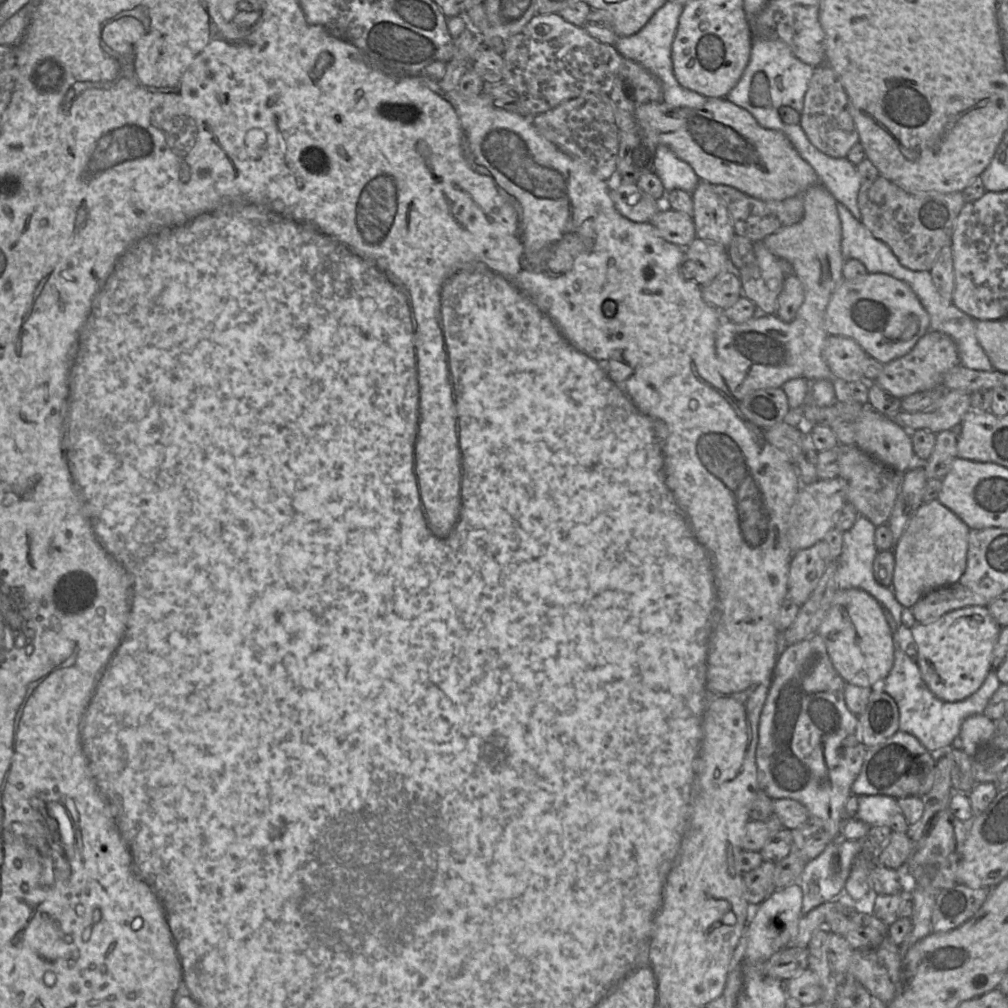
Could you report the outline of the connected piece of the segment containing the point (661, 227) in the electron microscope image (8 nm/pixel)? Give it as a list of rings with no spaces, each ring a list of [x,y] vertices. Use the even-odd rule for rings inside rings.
[[[661,208],[649,222],[661,236],[679,247],[687,247],[695,238],[695,225],[692,216],[669,208]]]

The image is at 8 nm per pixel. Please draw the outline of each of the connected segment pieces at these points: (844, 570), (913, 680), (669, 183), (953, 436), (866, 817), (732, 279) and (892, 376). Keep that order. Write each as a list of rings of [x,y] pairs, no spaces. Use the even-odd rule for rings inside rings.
[[[859,516],[852,526],[851,529],[843,532],[843,546],[842,552],[838,558],[838,569],[835,576],[836,586],[839,590],[846,590],[850,588],[859,588],[867,591],[870,595],[872,595],[885,609],[888,609],[891,615],[893,616],[895,622],[899,626],[902,625],[901,622],[901,614],[903,606],[897,601],[893,590],[891,587],[886,587],[879,584],[873,574],[873,561],[875,556],[878,553],[878,550],[875,546],[875,529],[876,526],[866,517]]]
[[[894,633],[894,662],[887,677],[878,686],[888,693],[896,702],[899,710],[899,731],[915,736],[921,744],[933,754],[942,752],[952,746],[955,737],[959,736],[963,721],[976,714],[982,714],[990,698],[1000,686],[996,669],[987,674],[981,687],[969,697],[957,702],[946,702],[937,698],[923,681],[916,661],[913,661],[899,645],[899,633]]]
[[[666,145],[657,146],[653,171],[661,180],[666,193],[681,189],[691,194],[700,182],[693,168]]]
[[[957,429],[943,430],[937,433],[932,453],[923,462],[928,480],[942,480],[957,455]]]
[[[886,795],[858,796],[856,818],[869,827],[888,826],[892,815],[900,812],[897,799]]]
[[[729,271],[718,275],[707,285],[700,286],[703,300],[719,310],[731,307],[742,296],[739,277]]]
[[[929,330],[905,355],[885,364],[874,383],[897,398],[904,398],[915,392],[942,388],[943,375],[960,364],[954,340],[941,331]]]

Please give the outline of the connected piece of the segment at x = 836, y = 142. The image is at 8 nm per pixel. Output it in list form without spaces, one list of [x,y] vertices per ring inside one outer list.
[[[821,64],[813,70],[800,114],[800,126],[814,147],[834,158],[846,157],[859,142],[848,95],[838,74],[827,64]]]

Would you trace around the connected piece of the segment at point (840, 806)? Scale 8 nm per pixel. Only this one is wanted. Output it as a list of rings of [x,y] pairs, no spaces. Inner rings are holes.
[[[818,633],[788,645],[779,655],[774,669],[760,716],[756,747],[760,790],[772,799],[789,798],[802,803],[810,819],[820,822],[831,841],[842,835],[844,807],[852,795],[851,787],[861,771],[867,750],[860,735],[858,715],[854,715],[845,703],[845,685],[846,682],[835,670],[825,642]]]

